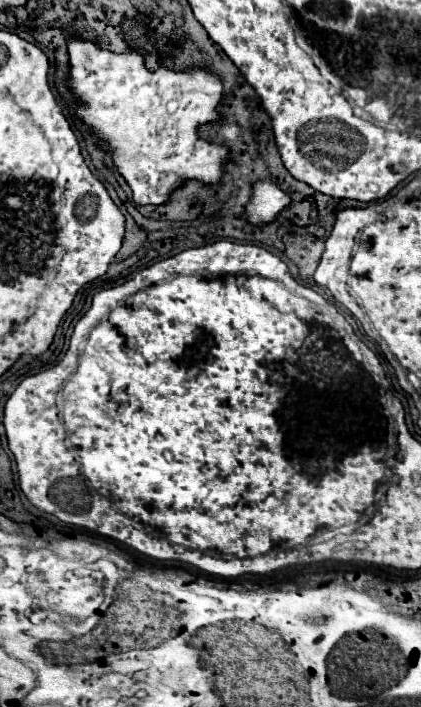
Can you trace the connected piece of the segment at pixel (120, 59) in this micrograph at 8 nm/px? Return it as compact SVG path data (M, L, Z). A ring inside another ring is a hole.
M69 42L69 64L71 64L71 74L69 74L69 86L73 90L73 94L83 102L81 108L77 108L77 116L93 130L93 134L99 138L99 146L103 146L105 150L113 150L115 158L115 166L117 166L117 172L123 174L123 178L129 182L131 190L133 190L133 200L137 206L145 205L161 205L167 198L167 190L161 190L159 188L159 176L161 174L169 174L169 172L175 172L177 176L183 176L179 182L187 180L187 178L197 178L197 180L203 180L203 182L219 182L221 178L221 158L227 156L227 148L223 146L215 146L215 144L209 144L205 140L201 140L197 136L197 126L199 124L207 124L207 122L215 122L217 120L217 106L219 106L219 100L221 100L221 94L223 94L223 86L221 86L221 80L205 70L189 70L189 72L167 72L163 68L159 68L157 72L149 72L145 66L143 66L143 58L139 54L111 54L107 50L101 50L99 46L95 46L93 42Z

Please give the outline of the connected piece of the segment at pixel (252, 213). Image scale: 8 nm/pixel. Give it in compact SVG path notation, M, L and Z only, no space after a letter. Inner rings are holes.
M261 180L253 184L253 196L247 204L247 220L251 224L263 224L275 220L275 216L291 202L287 194L279 186L269 180Z

